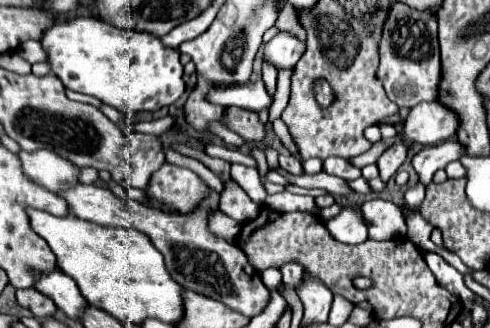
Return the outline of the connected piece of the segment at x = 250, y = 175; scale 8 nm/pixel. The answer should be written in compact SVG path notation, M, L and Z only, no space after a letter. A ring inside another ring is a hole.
M235 165L235 181L245 189L245 193L257 203L257 205L263 205L267 193L261 185L261 179L259 179L259 173L255 167L245 167L245 165Z

